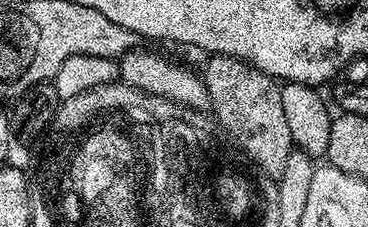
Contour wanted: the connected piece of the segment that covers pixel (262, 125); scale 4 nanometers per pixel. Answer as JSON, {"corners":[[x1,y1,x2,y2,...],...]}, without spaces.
{"corners":[[213,55,210,63,203,70,203,78,211,102,212,114,217,114,221,127,245,150,245,155,261,171,266,171,272,177,277,177,287,164,287,157,295,150,291,129,287,125,287,117,283,113,283,101,281,100,281,87,273,76,263,73,235,57,226,55]]}

